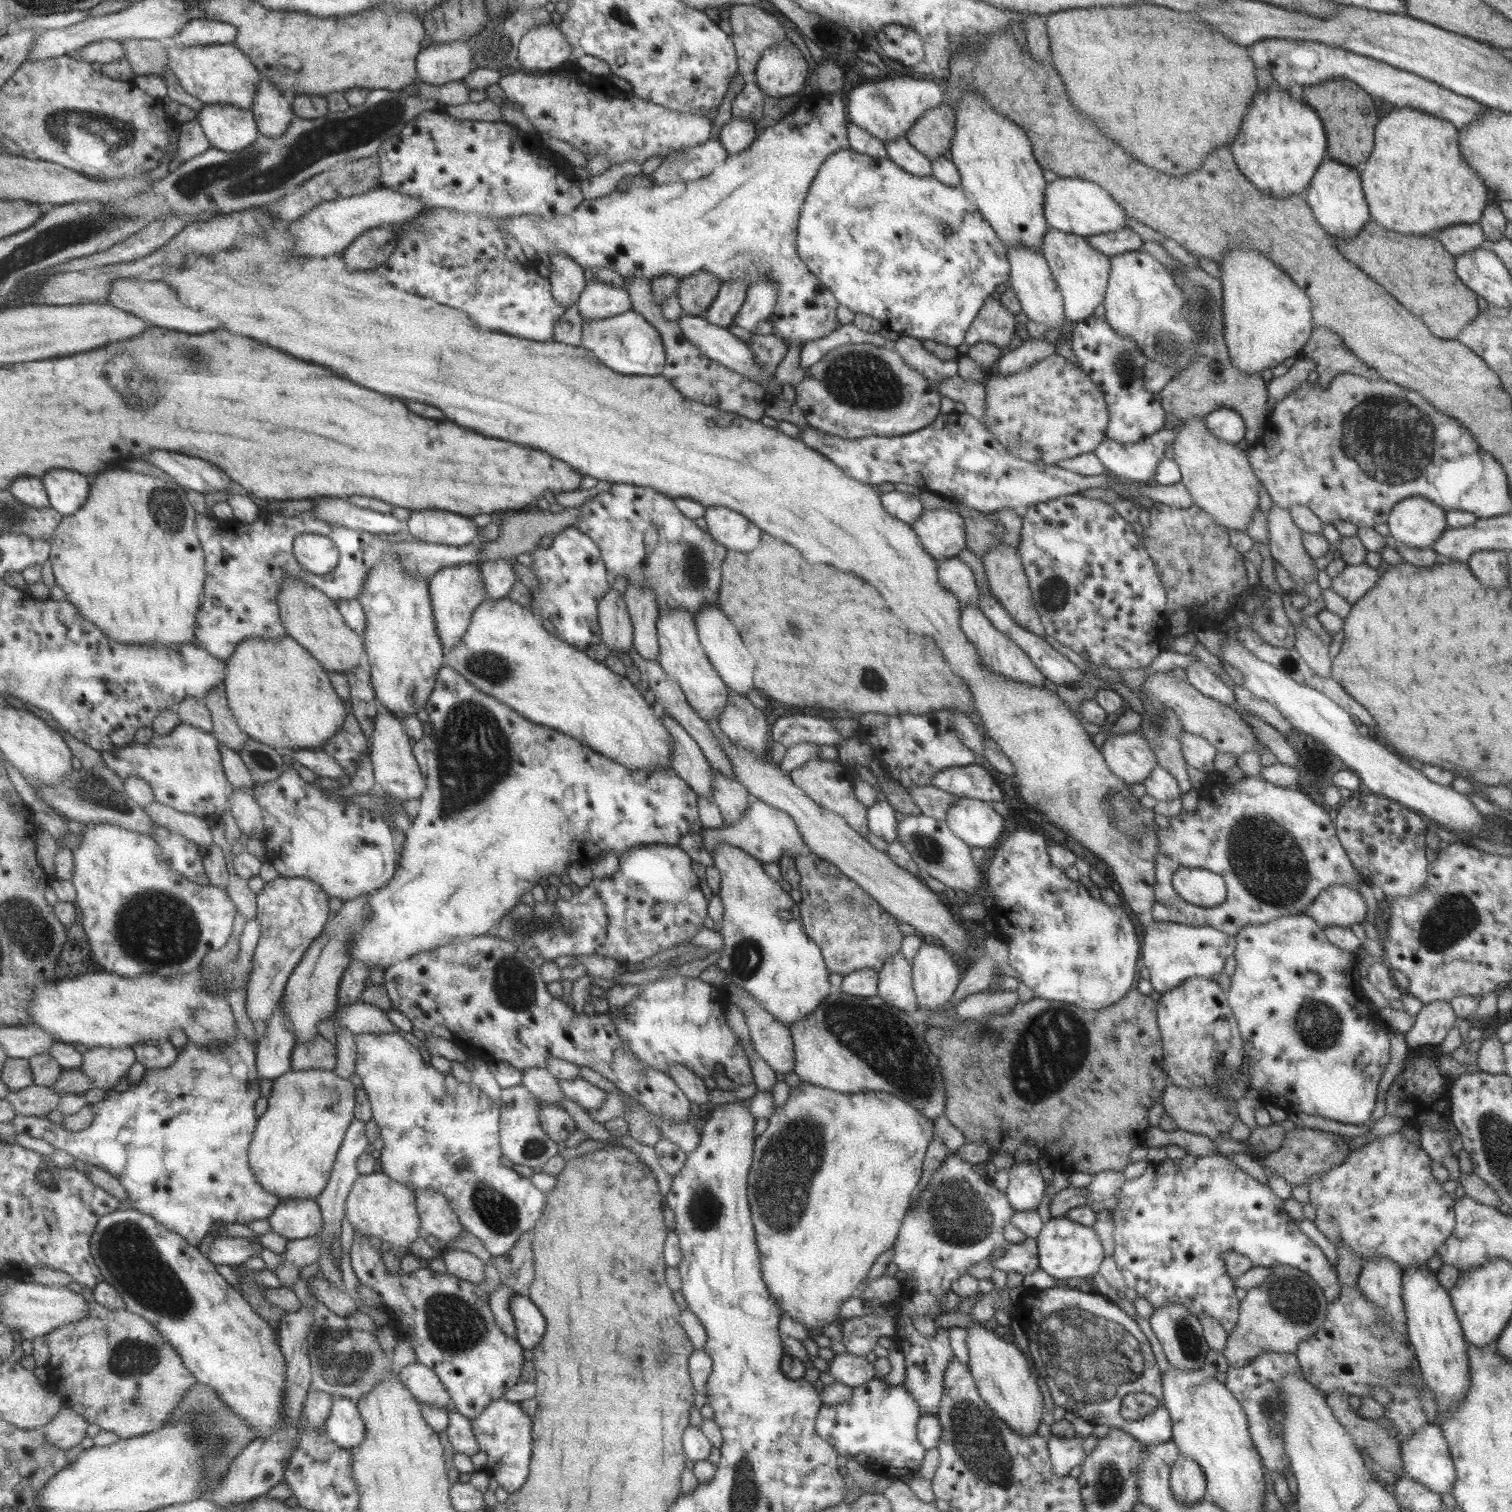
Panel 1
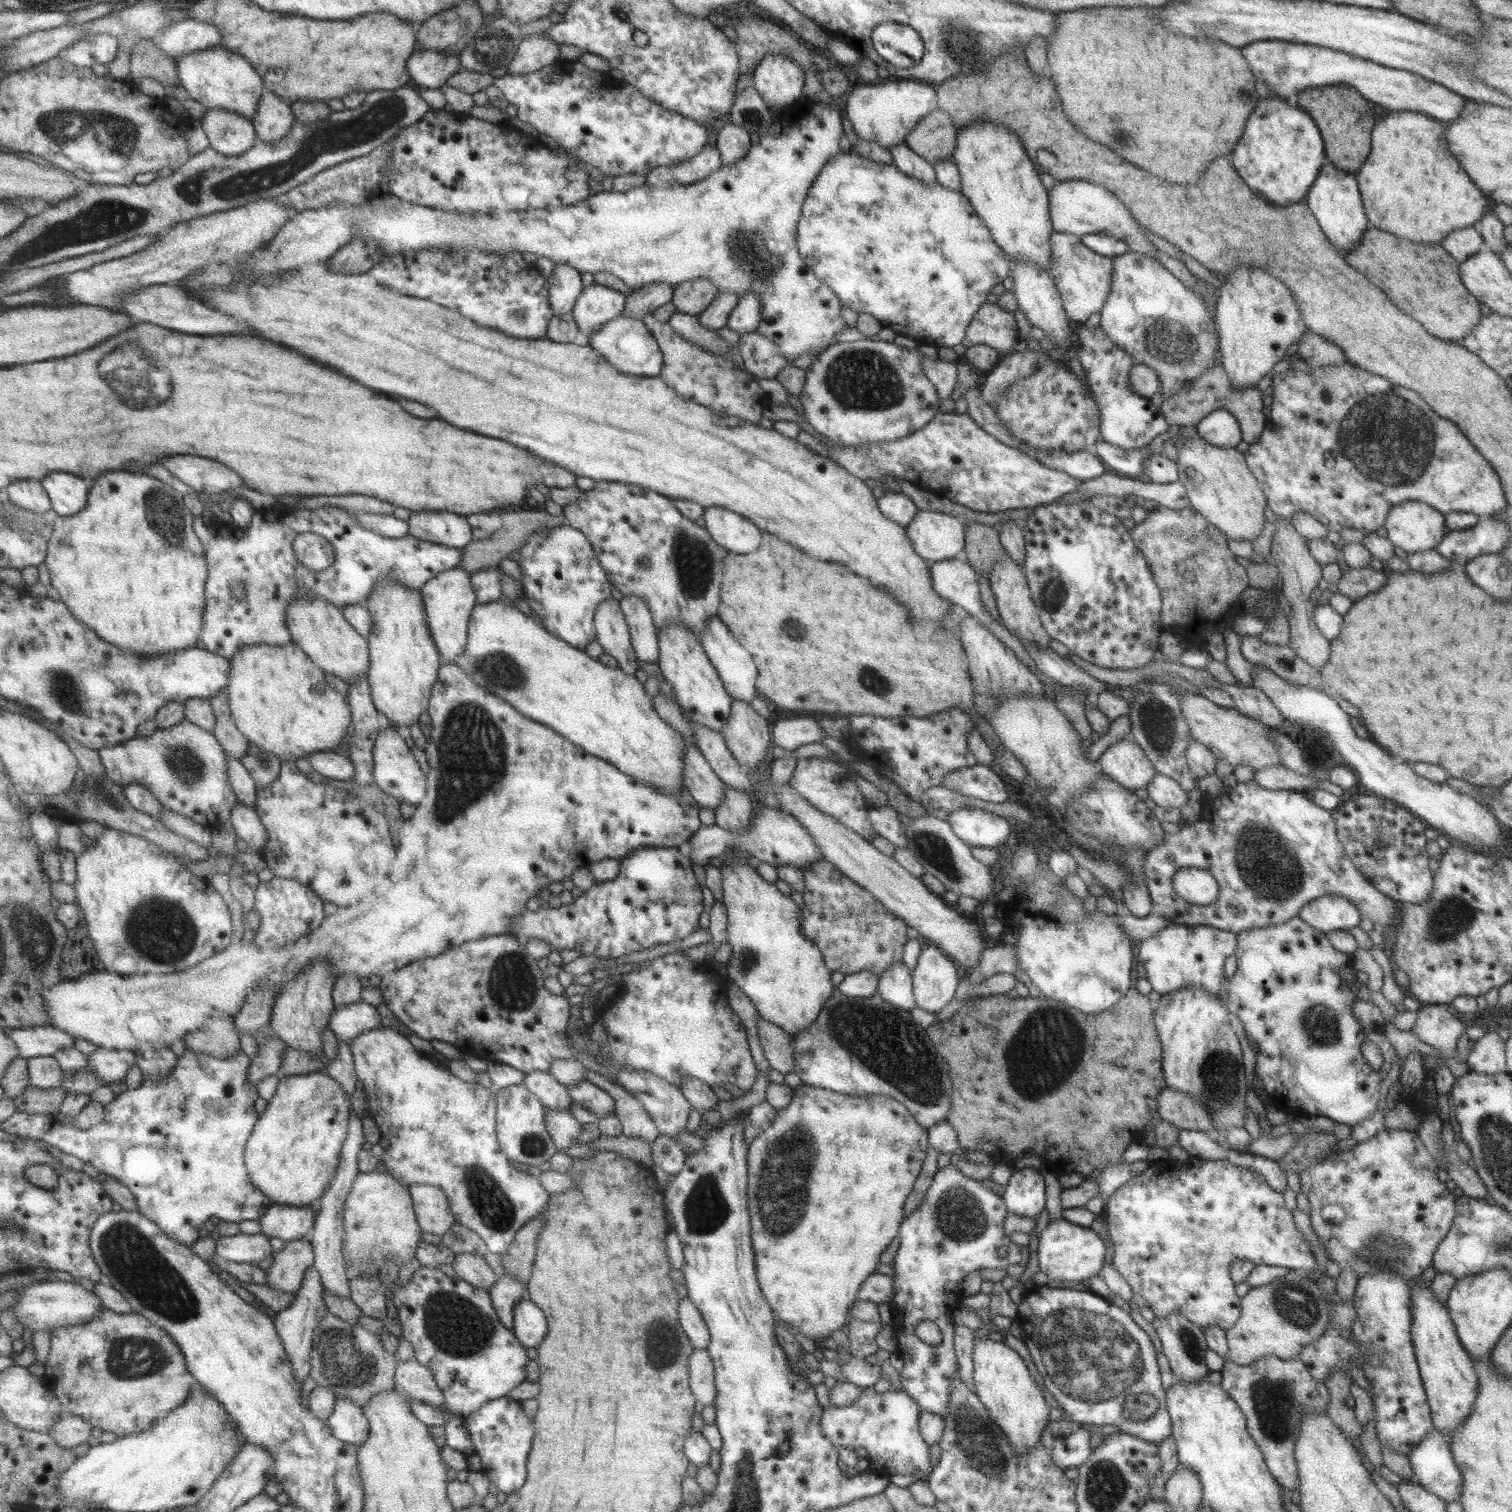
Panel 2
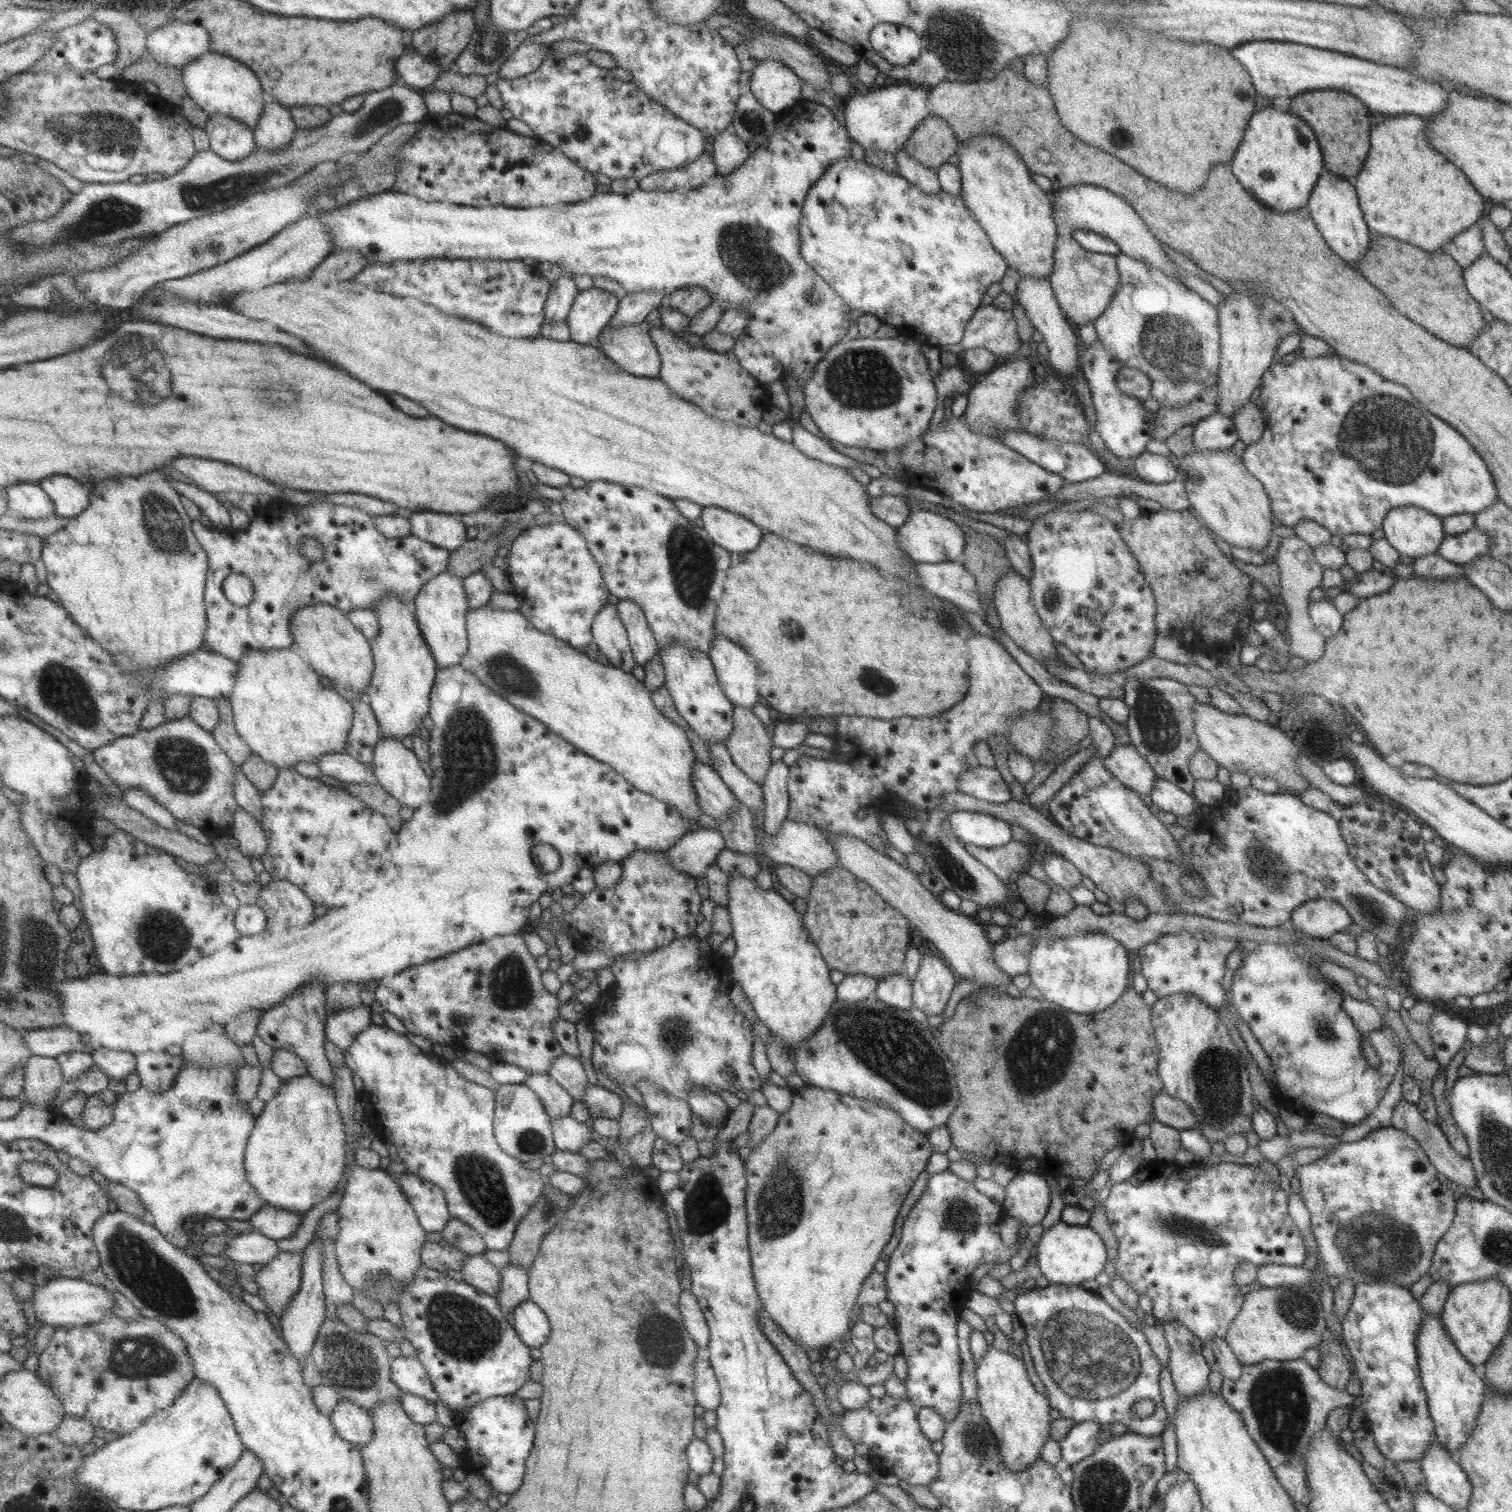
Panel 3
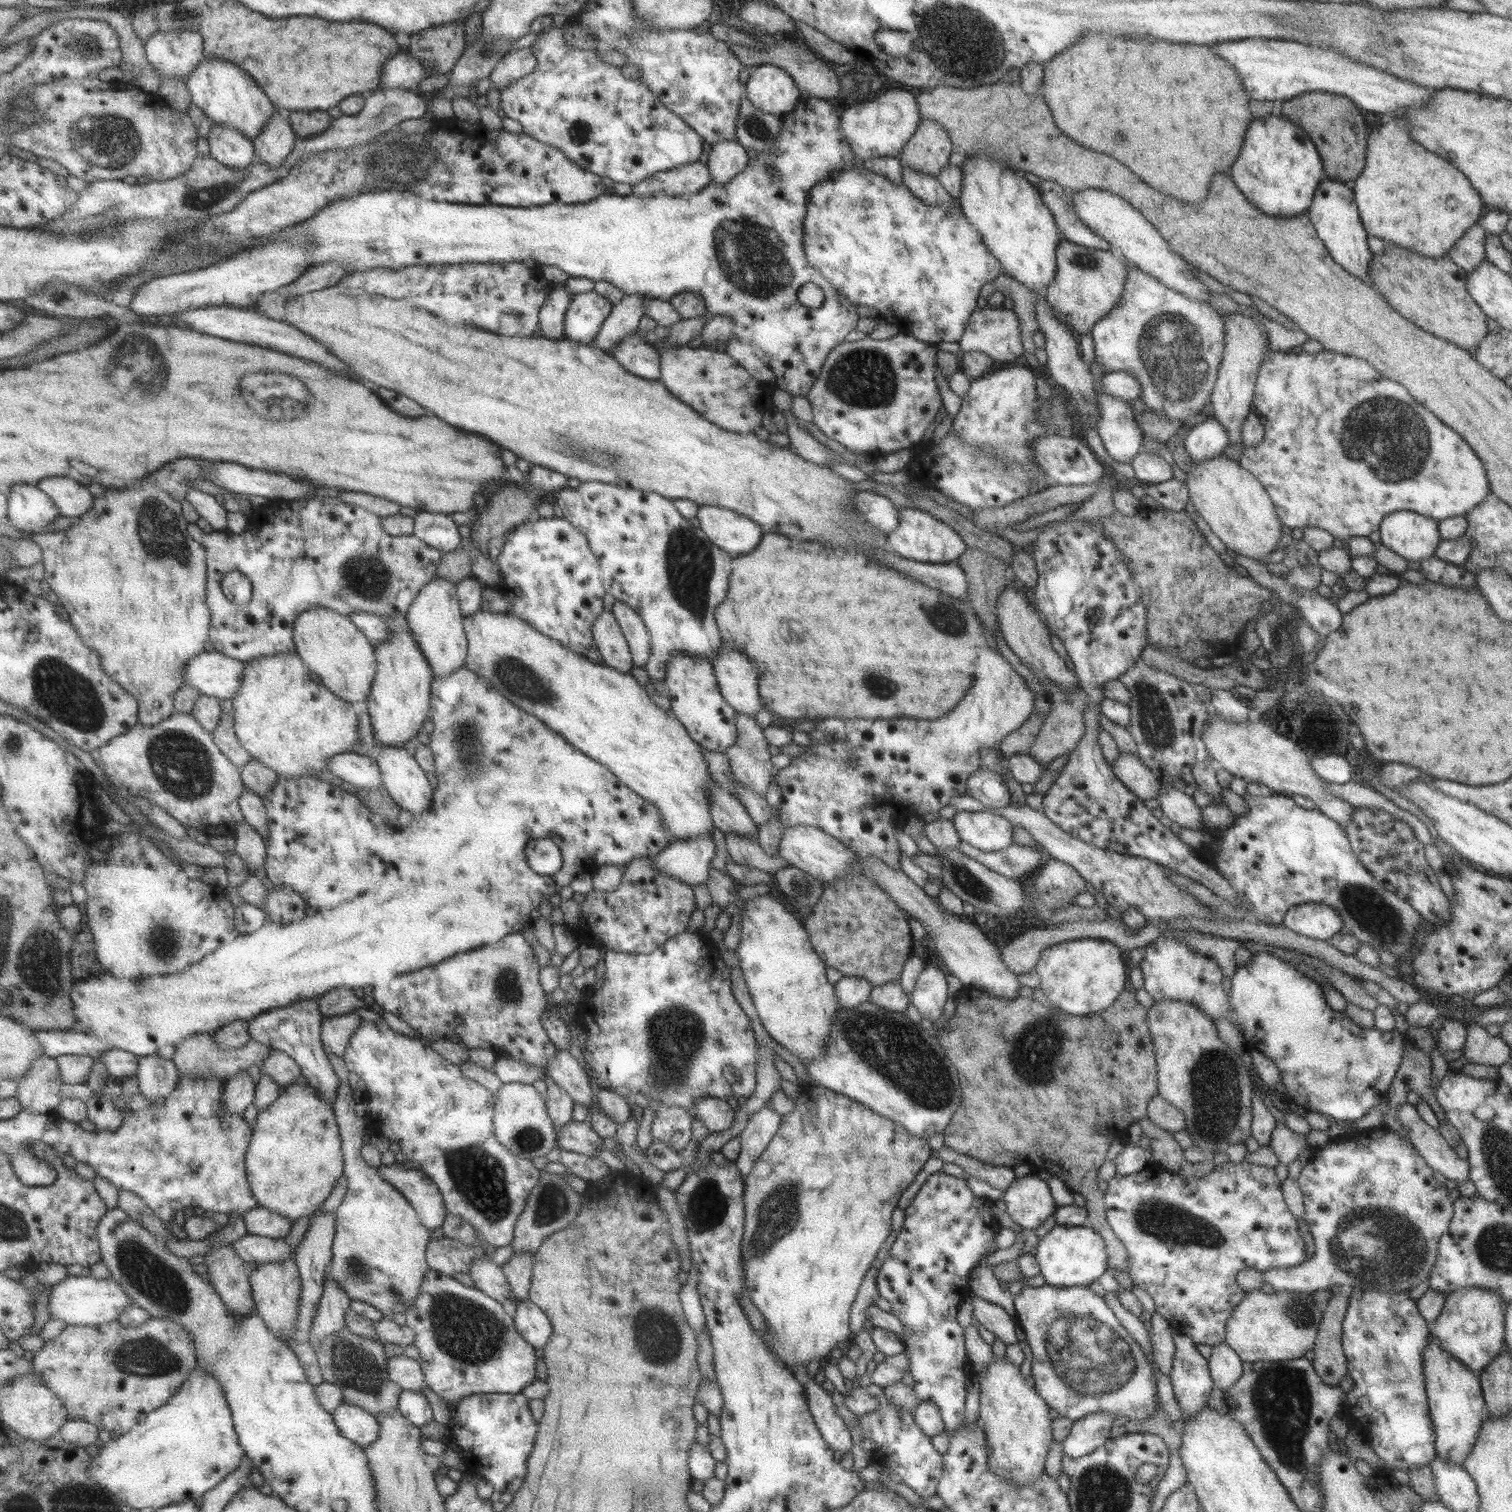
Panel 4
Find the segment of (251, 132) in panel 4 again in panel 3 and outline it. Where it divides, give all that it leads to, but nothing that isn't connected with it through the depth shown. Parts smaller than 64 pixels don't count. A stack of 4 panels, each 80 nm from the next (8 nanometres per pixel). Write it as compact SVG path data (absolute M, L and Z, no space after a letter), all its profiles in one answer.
M209 50L197 60L186 64L183 80L188 95L210 116L228 116L244 122L253 130L258 128L269 97L264 91L260 75L251 66L227 54Z

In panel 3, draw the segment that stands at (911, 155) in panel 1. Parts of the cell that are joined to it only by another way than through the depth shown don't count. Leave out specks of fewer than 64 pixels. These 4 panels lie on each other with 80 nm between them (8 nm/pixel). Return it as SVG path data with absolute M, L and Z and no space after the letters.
M903 148L898 149L895 154L895 160L898 164L898 175L909 184L916 186L921 192L937 194L942 191L936 171L911 158Z

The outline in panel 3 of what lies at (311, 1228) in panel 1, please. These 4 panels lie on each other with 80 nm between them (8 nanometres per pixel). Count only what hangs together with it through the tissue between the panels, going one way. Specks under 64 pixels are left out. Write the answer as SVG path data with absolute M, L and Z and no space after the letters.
M267 1205L257 1211L252 1217L250 1225L252 1231L265 1234L268 1238L282 1240L297 1234L305 1220L306 1213L283 1210L279 1207Z

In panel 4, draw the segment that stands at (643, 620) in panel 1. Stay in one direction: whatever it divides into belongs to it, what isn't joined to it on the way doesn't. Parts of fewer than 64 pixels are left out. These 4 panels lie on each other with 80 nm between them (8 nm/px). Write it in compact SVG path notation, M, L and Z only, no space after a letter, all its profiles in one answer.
M621 601L613 602L611 612L628 644L632 667L642 667L650 653L650 636L644 622L641 622L641 618L634 610Z

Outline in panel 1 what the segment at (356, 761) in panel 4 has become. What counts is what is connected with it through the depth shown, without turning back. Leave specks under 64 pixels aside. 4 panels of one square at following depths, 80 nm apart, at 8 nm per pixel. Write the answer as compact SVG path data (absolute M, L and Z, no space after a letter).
M322 748L320 749L300 749L293 751L292 761L297 761L299 764L306 766L317 776L325 776L327 778L343 778L346 775L347 769L341 766L341 763L331 754L327 754Z

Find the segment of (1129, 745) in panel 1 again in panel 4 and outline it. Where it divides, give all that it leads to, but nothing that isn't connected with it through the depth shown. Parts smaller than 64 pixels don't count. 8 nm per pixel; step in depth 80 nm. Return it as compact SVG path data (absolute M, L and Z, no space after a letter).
M1119 753L1119 757L1110 764L1114 775L1125 785L1125 788L1139 800L1156 798L1160 782L1138 757Z

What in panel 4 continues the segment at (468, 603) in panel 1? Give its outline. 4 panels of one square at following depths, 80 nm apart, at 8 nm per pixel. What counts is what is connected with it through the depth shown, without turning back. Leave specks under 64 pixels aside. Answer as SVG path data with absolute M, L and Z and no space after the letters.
M435 578L419 593L419 596L413 601L411 608L406 614L406 622L410 631L413 633L414 639L428 658L429 664L433 669L435 677L445 677L453 674L456 670L466 666L468 657L469 643L468 634L465 632L465 616L461 610L458 599L457 583L449 582L444 578Z

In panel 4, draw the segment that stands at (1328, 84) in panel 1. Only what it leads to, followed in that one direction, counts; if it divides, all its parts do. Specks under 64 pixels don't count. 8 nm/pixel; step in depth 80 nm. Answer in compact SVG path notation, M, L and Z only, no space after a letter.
M1311 92L1282 101L1279 115L1307 133L1319 153L1325 178L1351 185L1364 167L1367 137L1370 135L1362 113L1363 111L1346 96Z

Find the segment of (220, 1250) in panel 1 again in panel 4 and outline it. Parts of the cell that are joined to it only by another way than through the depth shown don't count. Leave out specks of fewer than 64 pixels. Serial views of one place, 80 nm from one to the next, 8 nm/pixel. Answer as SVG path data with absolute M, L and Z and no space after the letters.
M251 1234L241 1238L233 1246L247 1263L259 1265L287 1260L297 1253L294 1246L283 1238L275 1239Z

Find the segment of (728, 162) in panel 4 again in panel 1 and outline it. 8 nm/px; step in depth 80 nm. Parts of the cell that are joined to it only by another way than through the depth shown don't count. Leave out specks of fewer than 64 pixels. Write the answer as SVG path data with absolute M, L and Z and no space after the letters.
M732 118L721 127L719 142L729 154L735 154L745 149L756 138L757 129L744 118Z

